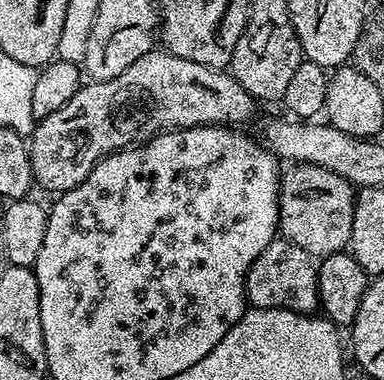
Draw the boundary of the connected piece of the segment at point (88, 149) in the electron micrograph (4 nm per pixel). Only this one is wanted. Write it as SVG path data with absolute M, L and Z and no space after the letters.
M153 50L138 58L118 78L85 83L62 110L54 110L54 114L35 125L30 135L32 174L35 183L49 188L52 194L68 192L88 177L99 160L105 160L113 152L144 144L164 132L179 132L181 128L244 126L256 108L257 101L227 71L178 58L167 50Z

